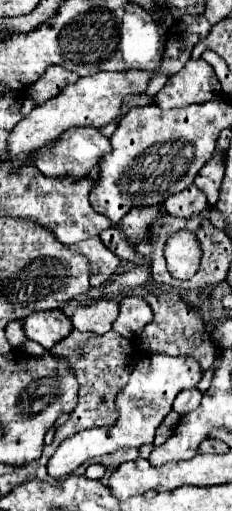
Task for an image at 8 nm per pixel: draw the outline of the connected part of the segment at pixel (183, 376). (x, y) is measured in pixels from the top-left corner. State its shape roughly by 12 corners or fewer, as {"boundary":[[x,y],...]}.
{"boundary":[[150,354],[116,398],[118,422],[66,438],[48,474],[152,444],[178,392],[200,382],[190,356]]}

